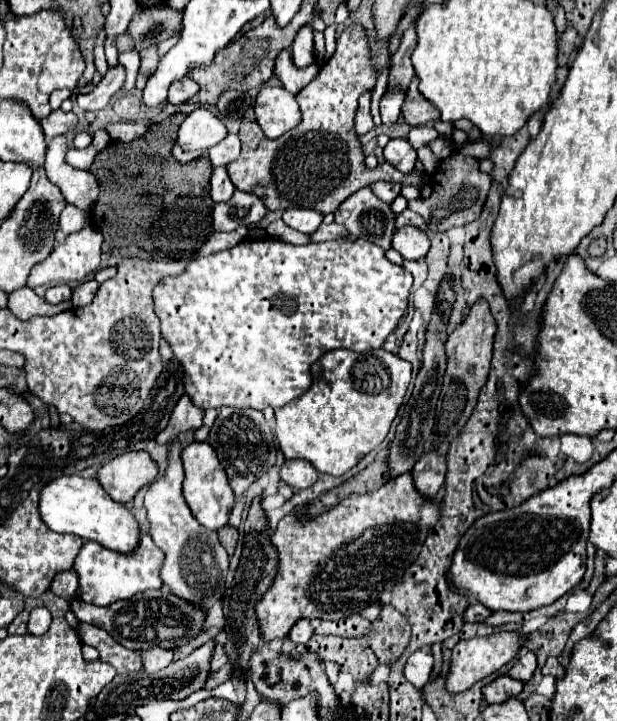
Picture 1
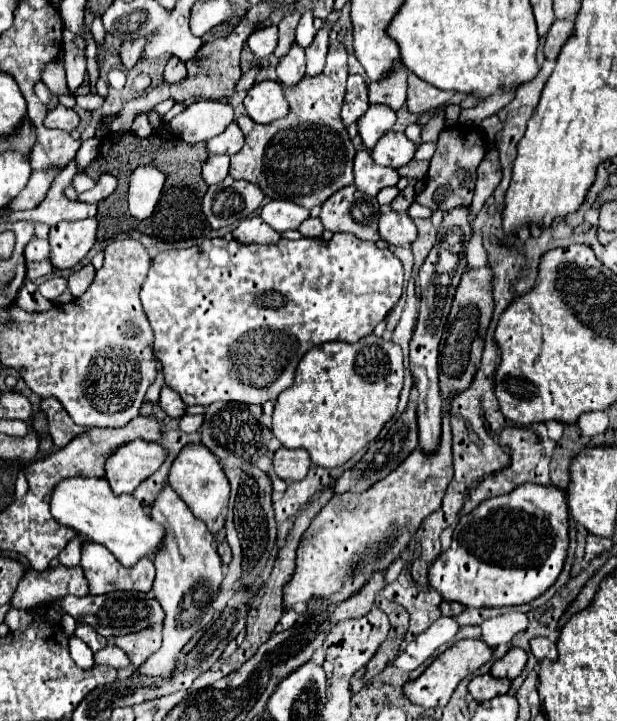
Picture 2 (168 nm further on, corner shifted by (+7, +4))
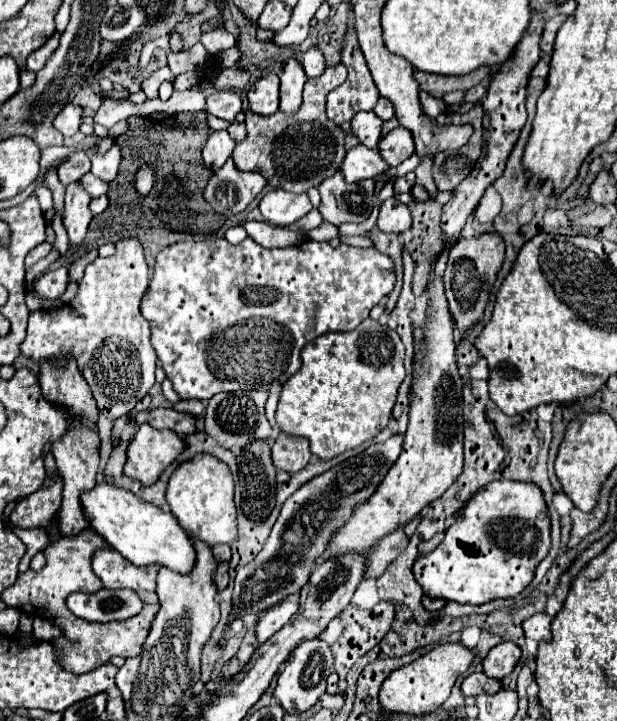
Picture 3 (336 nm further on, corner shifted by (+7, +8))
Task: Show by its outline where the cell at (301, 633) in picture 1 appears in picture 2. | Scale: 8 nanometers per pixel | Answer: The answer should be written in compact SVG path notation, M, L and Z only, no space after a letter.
M288 610L288 612L284 612L284 616L282 616L282 618L280 618L280 622L276 624L276 632L284 632L284 630L292 628L292 626L296 624L296 620L298 620L296 610Z

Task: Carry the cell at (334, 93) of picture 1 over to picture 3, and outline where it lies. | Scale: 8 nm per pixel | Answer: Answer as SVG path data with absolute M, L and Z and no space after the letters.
M336 64L324 70L320 78L306 80L304 102L296 114L276 112L272 116L260 116L246 110L248 136L244 142L236 144L232 158L238 170L260 172L272 188L282 188L286 192L308 192L310 186L320 186L320 182L340 170L340 162L346 156L344 132L332 120L326 118L326 94L340 86L346 78L346 66Z

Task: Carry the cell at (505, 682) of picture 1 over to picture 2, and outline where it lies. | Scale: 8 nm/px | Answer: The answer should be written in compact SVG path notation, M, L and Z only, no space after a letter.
M484 674L484 676L476 676L470 680L468 684L468 690L472 694L472 698L476 702L482 702L482 700L492 700L496 696L502 696L502 694L508 694L510 690L510 680L498 680L494 678L492 674Z

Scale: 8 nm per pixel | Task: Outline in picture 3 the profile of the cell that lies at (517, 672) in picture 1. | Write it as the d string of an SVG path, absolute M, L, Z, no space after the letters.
M500 642L496 648L492 648L488 652L488 656L482 662L482 672L490 678L498 678L502 680L504 676L508 676L516 662L520 658L520 648L514 642Z

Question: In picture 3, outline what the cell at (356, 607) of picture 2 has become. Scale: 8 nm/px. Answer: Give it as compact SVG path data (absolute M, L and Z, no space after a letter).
M404 526L400 530L394 530L386 538L382 538L376 546L376 550L368 558L368 570L366 578L378 578L386 570L386 566L408 546L408 536L404 532Z

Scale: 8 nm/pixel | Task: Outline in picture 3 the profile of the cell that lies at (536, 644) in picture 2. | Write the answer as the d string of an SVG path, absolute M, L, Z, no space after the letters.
M536 612L532 614L530 618L526 618L522 622L522 628L524 628L524 634L528 638L534 638L534 640L550 640L552 634L550 634L550 620L552 616L548 616L546 612Z

